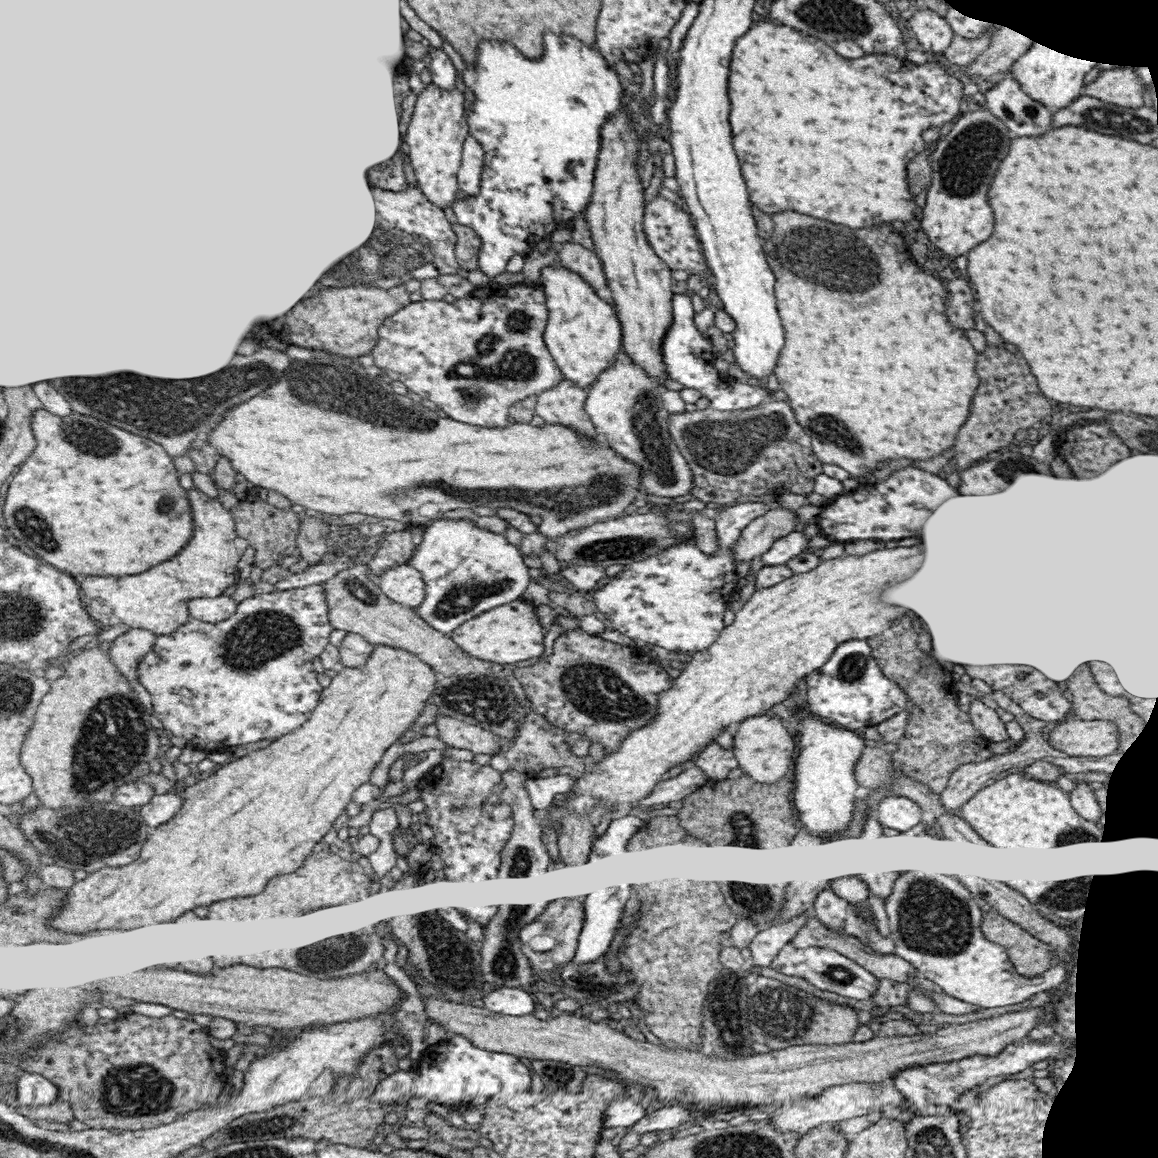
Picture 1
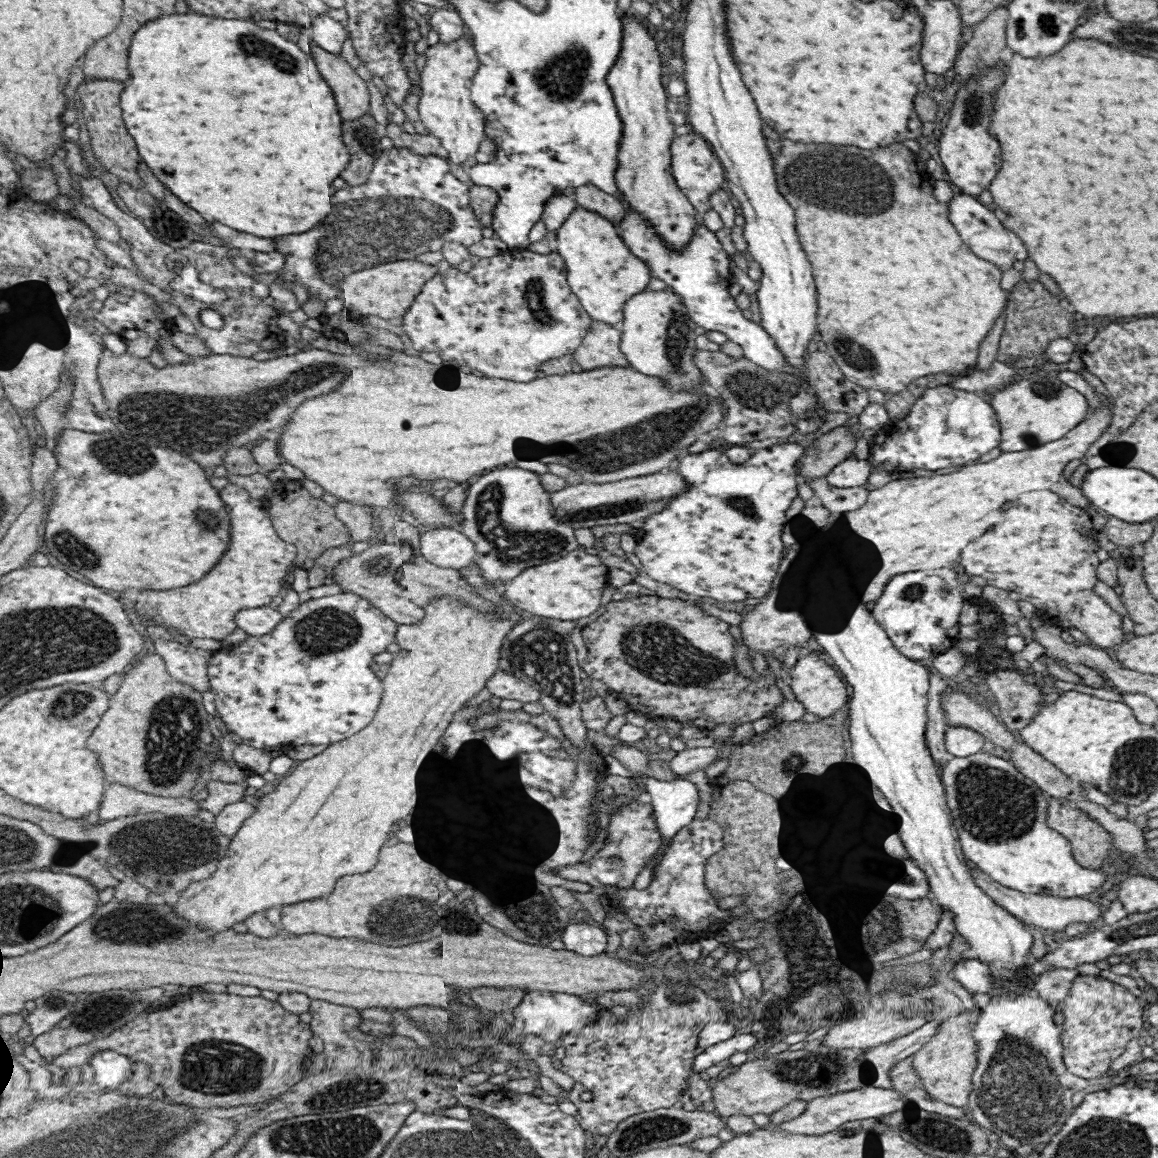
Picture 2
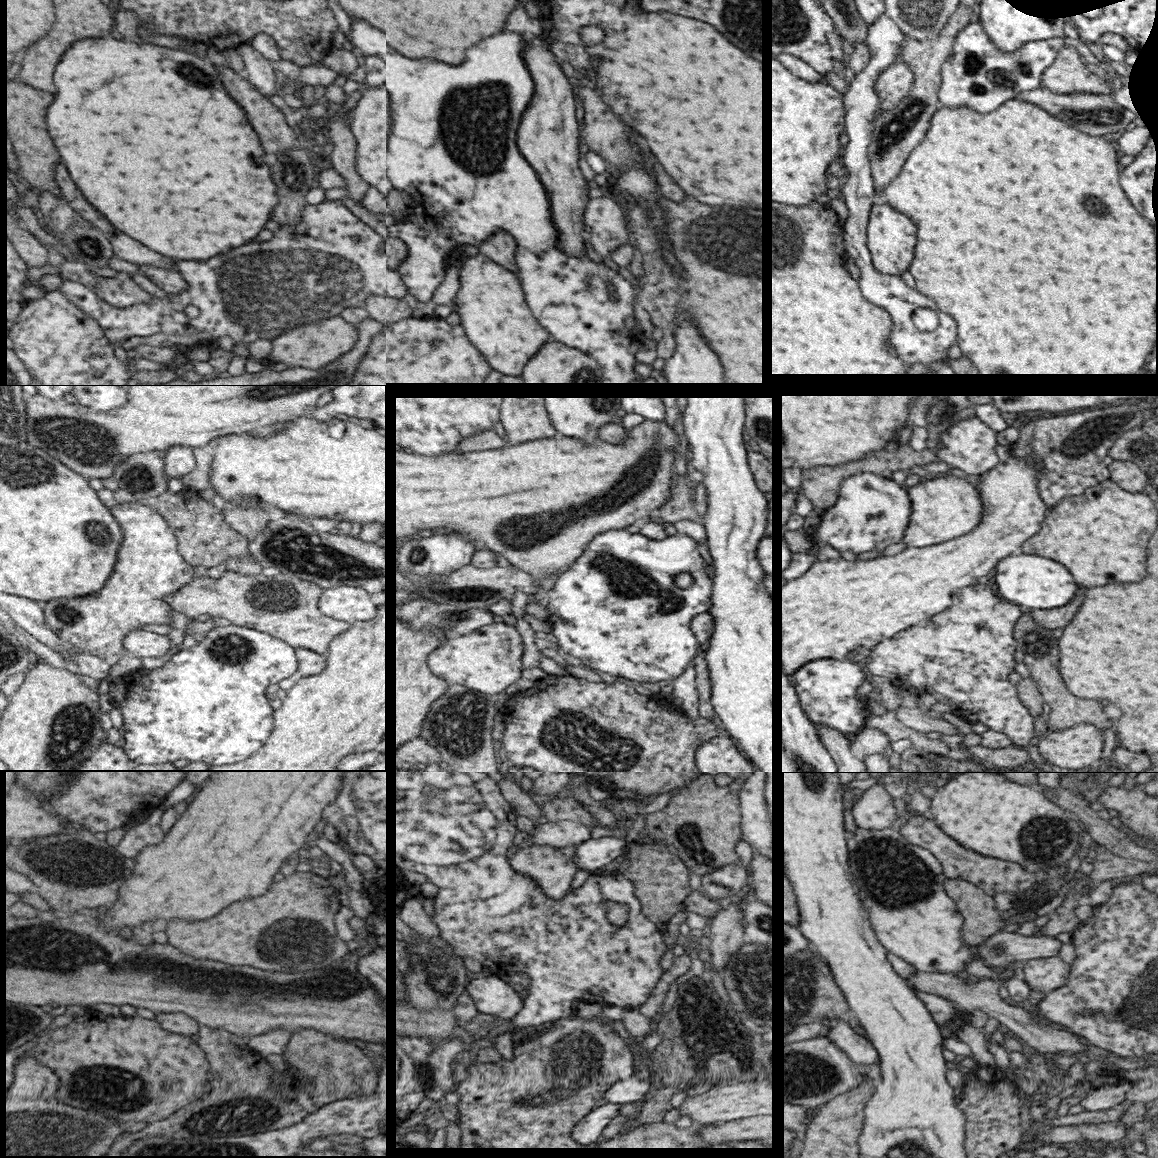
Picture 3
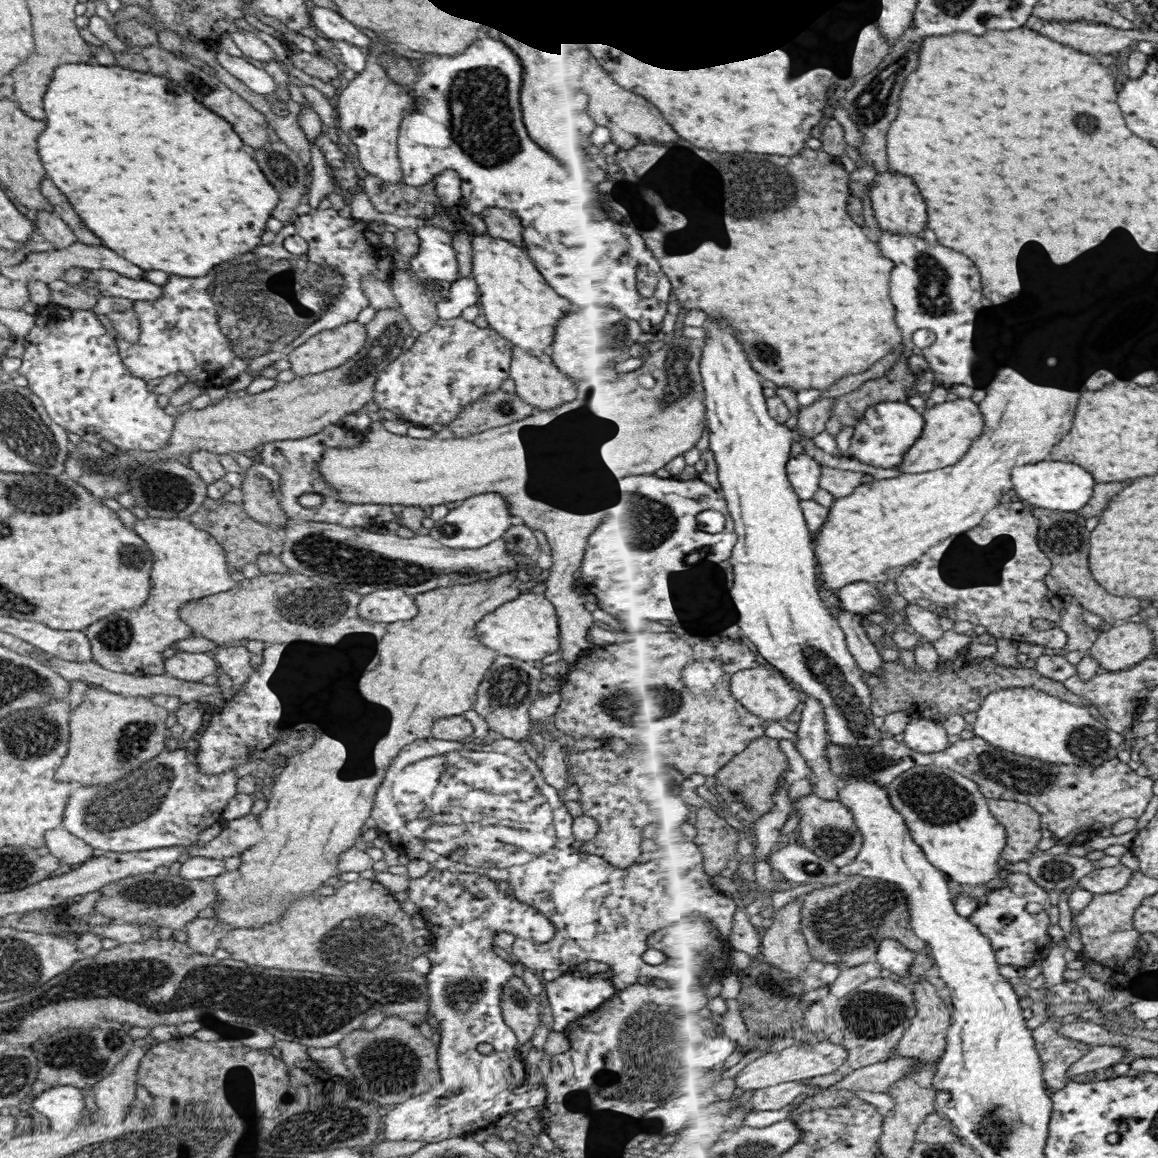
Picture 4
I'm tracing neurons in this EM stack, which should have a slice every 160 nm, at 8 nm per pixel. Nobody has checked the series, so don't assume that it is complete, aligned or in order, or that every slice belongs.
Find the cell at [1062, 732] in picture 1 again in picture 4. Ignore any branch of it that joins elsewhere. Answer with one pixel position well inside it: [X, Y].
[1122, 645]

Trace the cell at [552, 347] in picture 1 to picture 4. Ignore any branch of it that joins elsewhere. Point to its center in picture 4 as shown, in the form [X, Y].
[517, 300]

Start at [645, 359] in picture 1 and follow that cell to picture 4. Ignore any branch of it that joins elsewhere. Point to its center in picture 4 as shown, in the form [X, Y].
[551, 113]

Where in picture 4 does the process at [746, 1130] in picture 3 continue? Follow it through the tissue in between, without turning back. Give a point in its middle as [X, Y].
[773, 1098]

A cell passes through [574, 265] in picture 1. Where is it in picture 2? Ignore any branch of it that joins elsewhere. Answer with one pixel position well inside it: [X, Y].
[608, 207]

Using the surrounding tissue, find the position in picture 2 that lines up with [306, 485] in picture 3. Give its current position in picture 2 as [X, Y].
[395, 430]

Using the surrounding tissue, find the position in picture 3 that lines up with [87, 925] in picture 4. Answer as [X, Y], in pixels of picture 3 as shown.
[19, 893]

